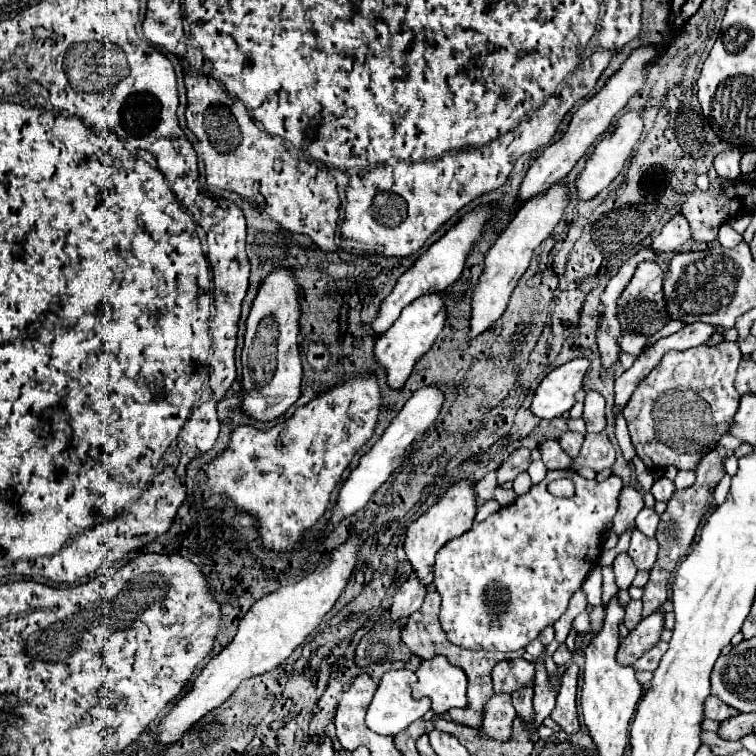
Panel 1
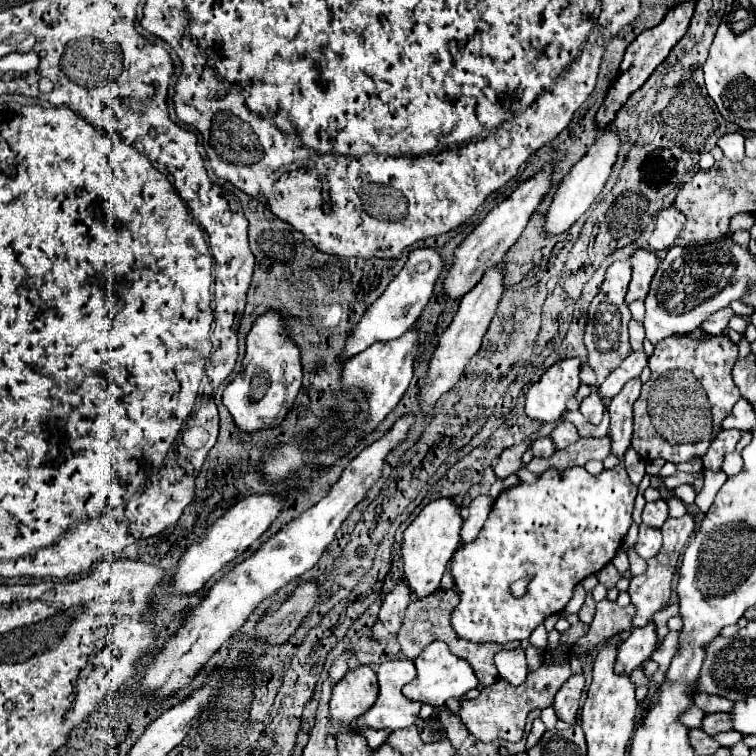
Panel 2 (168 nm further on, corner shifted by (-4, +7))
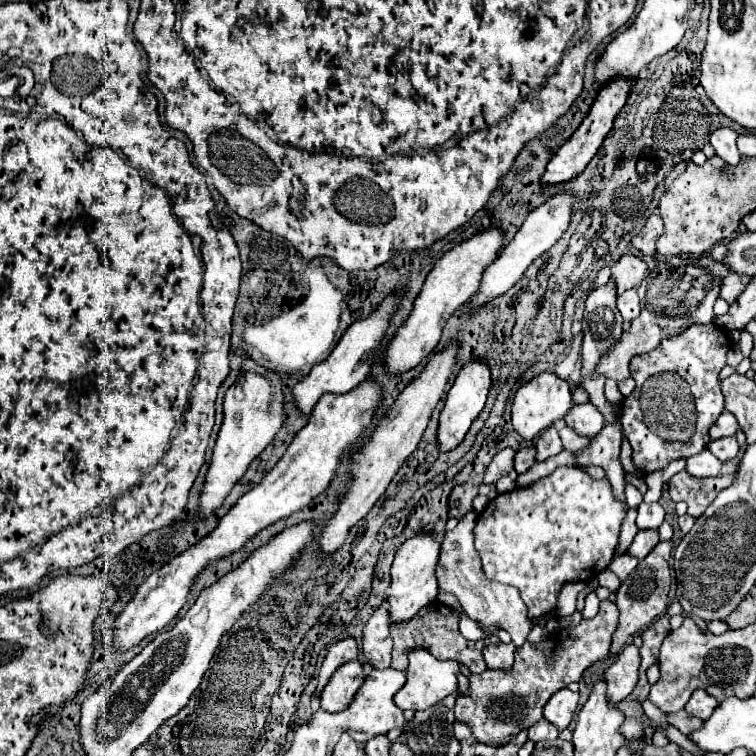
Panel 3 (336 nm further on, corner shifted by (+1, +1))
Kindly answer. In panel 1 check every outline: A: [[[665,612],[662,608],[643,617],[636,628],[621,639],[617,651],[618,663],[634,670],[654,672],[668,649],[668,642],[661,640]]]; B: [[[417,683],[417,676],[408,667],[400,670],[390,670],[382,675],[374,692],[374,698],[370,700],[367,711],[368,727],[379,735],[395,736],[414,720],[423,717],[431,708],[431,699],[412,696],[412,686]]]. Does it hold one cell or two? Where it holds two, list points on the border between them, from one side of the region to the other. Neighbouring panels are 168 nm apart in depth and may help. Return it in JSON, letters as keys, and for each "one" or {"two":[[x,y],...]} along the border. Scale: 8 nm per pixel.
{"A":{"two":[[660,640],[637,658],[632,665]]},"B":"one"}

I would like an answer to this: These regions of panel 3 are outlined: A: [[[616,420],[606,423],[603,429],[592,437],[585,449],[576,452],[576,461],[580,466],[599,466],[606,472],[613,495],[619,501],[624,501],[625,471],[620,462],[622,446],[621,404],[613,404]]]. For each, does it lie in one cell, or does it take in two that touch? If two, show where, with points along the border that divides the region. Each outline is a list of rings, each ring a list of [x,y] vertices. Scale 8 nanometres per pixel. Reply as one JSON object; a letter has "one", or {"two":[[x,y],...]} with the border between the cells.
{"A":"one"}

